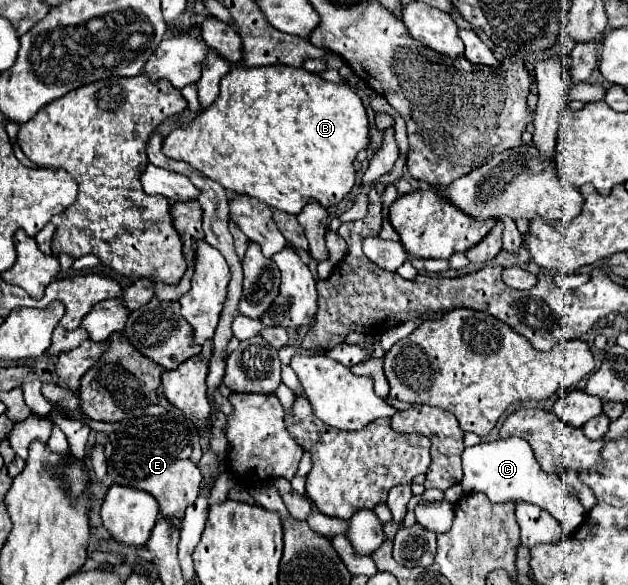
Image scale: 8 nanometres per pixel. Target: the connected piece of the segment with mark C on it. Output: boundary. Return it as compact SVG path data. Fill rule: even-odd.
M512 437L506 441L502 439L484 441L474 447L468 447L462 453L462 467L464 467L464 477L460 485L464 493L472 493L472 491L486 493L492 503L508 503L508 501L534 503L546 509L548 513L552 513L560 521L564 535L572 535L586 517L586 509L572 493L572 489L558 475L544 473L538 461L534 459L532 447L520 437Z

